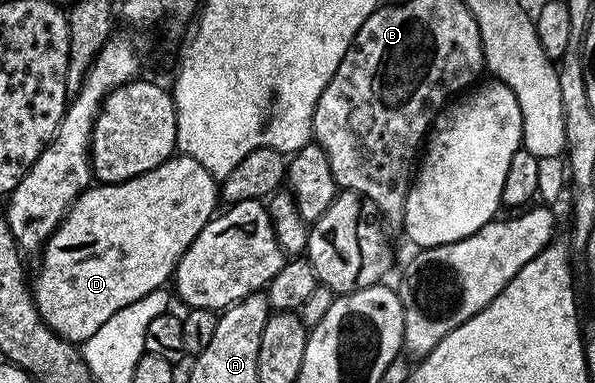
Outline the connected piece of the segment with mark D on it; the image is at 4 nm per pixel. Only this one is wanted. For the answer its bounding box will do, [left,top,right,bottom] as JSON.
[31,153,219,345]

